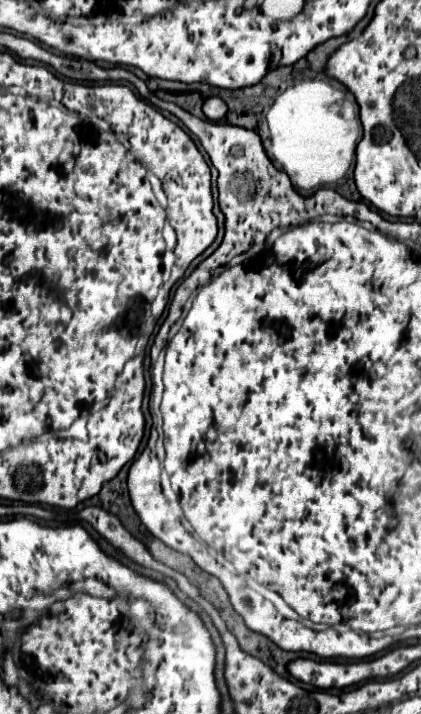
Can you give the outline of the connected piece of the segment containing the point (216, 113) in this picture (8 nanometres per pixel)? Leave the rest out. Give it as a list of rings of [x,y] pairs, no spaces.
[[[212,96],[212,98],[206,98],[206,100],[204,100],[202,112],[206,114],[208,120],[220,120],[220,118],[224,118],[224,114],[226,114],[226,104],[224,104],[222,98]]]

